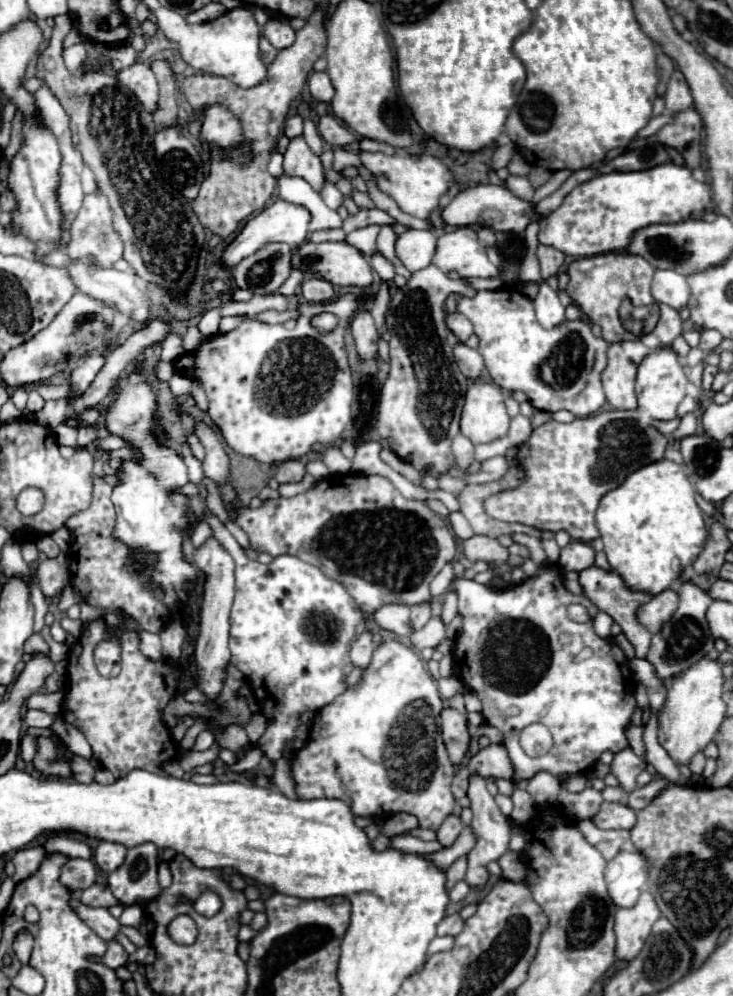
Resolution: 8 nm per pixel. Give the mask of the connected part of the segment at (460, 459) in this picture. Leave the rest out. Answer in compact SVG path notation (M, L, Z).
M457 435L453 439L453 453L455 453L455 463L461 467L461 469L467 469L471 463L473 463L473 451L475 451L475 445L465 437L465 435Z

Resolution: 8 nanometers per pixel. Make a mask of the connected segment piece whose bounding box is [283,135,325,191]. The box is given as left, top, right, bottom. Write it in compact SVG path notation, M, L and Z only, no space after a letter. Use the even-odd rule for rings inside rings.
M303 135L291 139L287 151L285 151L285 161L283 161L283 171L287 175L297 175L303 177L305 181L311 183L313 189L321 189L325 177L323 177L323 165L319 155L311 151L311 147L305 143Z

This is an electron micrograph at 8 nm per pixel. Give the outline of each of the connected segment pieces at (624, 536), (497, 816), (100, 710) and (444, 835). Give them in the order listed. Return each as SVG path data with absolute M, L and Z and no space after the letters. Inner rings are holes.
M661 459L659 463L649 463L647 467L633 471L617 489L603 495L597 509L597 529L601 533L611 569L623 577L627 587L645 591L649 595L657 595L669 589L679 579L681 571L693 563L707 539L703 511L695 501L695 489L683 473L681 465L669 459Z
M471 777L469 779L469 799L471 799L471 809L473 809L473 833L477 835L477 843L475 847L469 851L469 869L465 875L465 883L471 889L483 889L489 881L489 871L487 865L491 861L497 861L499 857L503 857L509 851L509 839L511 839L511 823L509 819L499 811L493 795L487 791L485 787L485 779L483 777Z
M101 619L83 627L77 647L73 647L67 657L69 691L61 717L65 723L83 731L93 747L93 757L117 779L133 769L163 773L161 763L165 757L173 757L173 749L177 749L167 727L161 725L161 713L175 695L177 673L167 661L151 661L141 655L137 635L123 631L123 671L113 679L101 677L93 663L93 649L105 637L107 631Z
M449 815L449 817L443 821L443 825L439 827L439 831L437 831L439 843L445 845L445 847L449 847L451 843L455 843L455 839L459 837L459 831L461 831L461 829L463 829L463 821L461 821L457 815Z

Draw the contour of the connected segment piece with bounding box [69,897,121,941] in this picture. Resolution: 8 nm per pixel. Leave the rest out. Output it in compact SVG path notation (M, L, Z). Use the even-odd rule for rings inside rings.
M71 897L69 901L71 909L105 941L111 941L115 937L115 933L119 931L119 921L107 911L107 909L95 909L95 907L87 907L83 905L77 897Z

